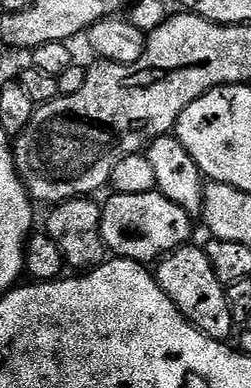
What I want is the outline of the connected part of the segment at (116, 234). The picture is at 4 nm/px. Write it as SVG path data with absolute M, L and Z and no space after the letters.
M159 190L142 192L138 196L113 193L111 197L102 206L102 236L105 247L115 257L152 264L165 254L173 254L178 247L189 245L193 215L178 208L174 200L166 200Z

